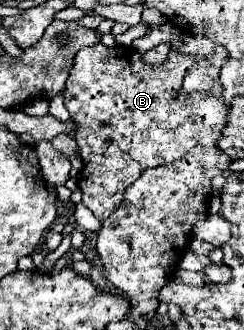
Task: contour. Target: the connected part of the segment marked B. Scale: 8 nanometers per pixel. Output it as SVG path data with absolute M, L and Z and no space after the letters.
M104 45L84 47L84 49L80 49L80 51L76 53L76 57L74 57L74 67L72 67L72 71L70 71L68 79L66 79L64 105L66 105L66 109L70 111L74 123L78 125L74 137L76 137L78 149L80 149L80 157L82 157L82 161L84 161L84 167L82 167L82 171L80 171L80 175L78 175L78 187L80 187L82 193L84 193L82 201L86 203L86 207L88 207L100 221L108 219L108 215L116 209L116 205L120 205L122 195L124 195L124 189L126 189L128 185L132 185L132 183L142 175L144 169L148 169L148 167L156 167L156 165L172 163L172 161L184 157L184 155L186 155L190 149L194 149L196 145L202 145L202 147L214 147L216 141L218 141L218 137L222 135L222 127L226 125L228 105L224 105L224 101L220 101L220 97L202 95L202 93L184 93L184 95L182 95L182 91L180 91L180 85L182 85L182 79L184 79L184 75L186 75L186 69L192 67L196 61L204 59L202 55L182 55L182 53L178 53L178 51L170 51L170 53L168 53L168 59L166 59L162 65L156 65L156 67L146 65L140 57L142 57L142 55L136 53L136 51L130 49L130 47L120 47L120 49L118 49L118 47L108 49L108 47L104 47Z

